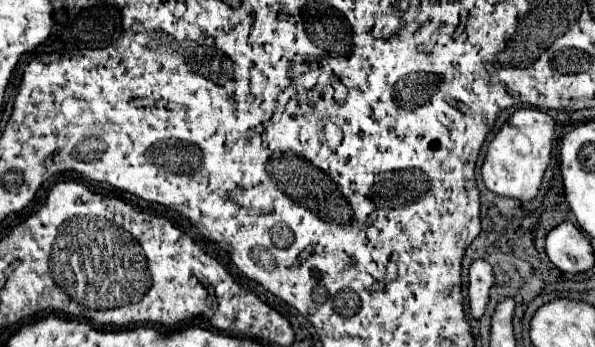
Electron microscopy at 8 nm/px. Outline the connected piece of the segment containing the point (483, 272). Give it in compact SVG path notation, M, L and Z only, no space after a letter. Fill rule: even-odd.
M485 259L475 261L469 269L469 311L473 317L483 317L493 283L493 267Z

